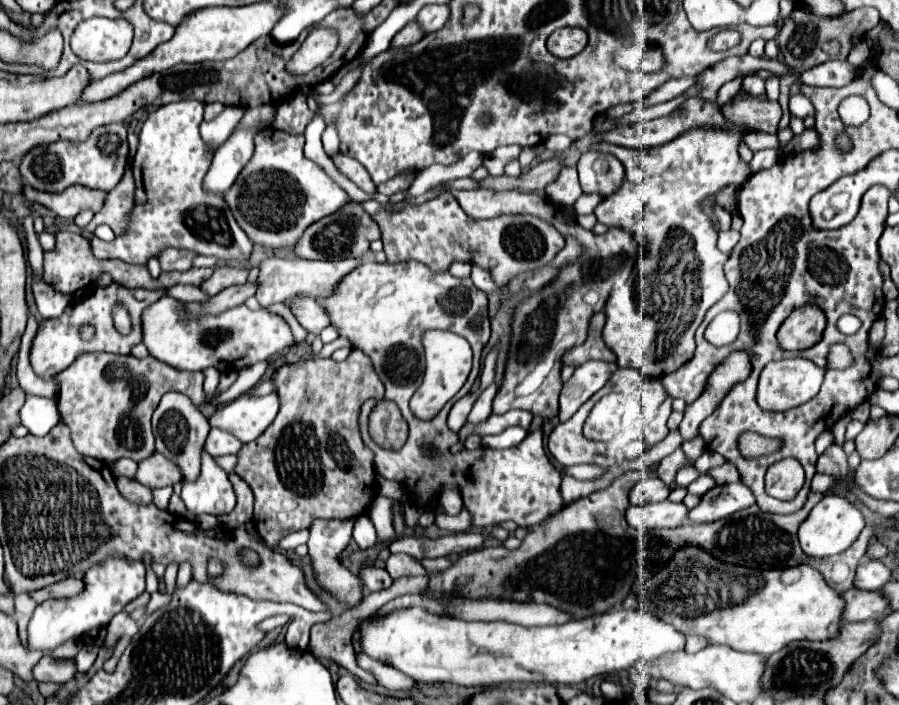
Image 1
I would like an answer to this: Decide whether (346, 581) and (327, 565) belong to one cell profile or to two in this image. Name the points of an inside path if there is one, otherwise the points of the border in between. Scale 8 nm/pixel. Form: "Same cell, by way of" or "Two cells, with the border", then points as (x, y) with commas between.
Same cell, by way of (336, 574)

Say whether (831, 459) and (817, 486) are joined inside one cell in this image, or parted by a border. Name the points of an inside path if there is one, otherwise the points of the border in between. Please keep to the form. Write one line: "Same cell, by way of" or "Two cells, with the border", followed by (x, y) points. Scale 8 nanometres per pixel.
Two cells, with the border (817, 471), (820, 474), (833, 476), (834, 478), (837, 478), (841, 481)

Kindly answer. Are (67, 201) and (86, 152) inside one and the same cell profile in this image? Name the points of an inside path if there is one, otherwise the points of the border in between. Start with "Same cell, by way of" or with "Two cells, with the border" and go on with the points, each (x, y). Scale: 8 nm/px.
Two cells, with the border (24, 185), (30, 185), (35, 191), (49, 193), (62, 193), (75, 185), (103, 191)

